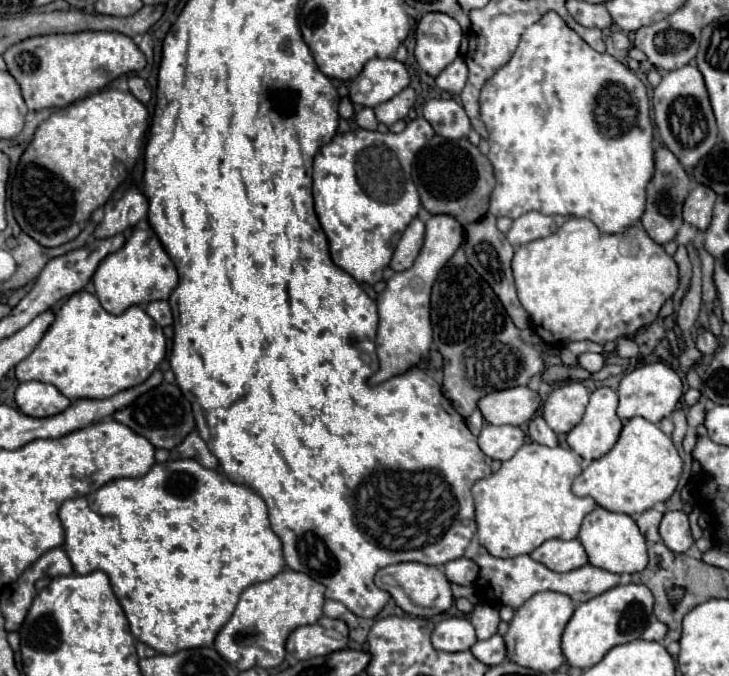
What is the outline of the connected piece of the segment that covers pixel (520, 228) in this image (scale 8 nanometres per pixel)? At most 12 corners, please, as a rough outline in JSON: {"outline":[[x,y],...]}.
{"outline":[[527,212],[505,236],[521,246],[551,234],[551,216]]}

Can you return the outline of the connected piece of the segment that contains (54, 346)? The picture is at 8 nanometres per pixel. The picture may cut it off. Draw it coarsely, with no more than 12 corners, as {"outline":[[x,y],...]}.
{"outline":[[77,292],[19,382],[69,400],[111,398],[163,360],[141,306],[109,314]]}

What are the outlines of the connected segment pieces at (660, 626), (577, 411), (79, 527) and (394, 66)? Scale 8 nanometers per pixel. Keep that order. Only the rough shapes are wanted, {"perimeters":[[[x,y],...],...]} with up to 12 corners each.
{"perimeters":[[[653,620],[643,632],[643,640],[661,642],[667,634],[667,624]],[[563,384],[545,400],[543,418],[553,432],[579,424],[589,392]],[[197,460],[65,500],[159,654],[285,568],[263,498]],[[373,58],[351,82],[353,104],[375,108],[409,86],[405,66]]]}

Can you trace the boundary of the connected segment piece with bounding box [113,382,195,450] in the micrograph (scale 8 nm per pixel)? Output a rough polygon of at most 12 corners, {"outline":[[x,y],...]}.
{"outline":[[177,384],[157,386],[113,418],[155,448],[195,430]]}

